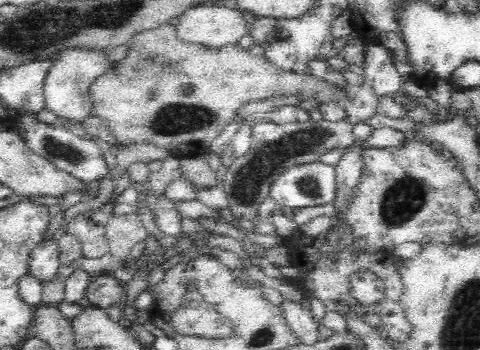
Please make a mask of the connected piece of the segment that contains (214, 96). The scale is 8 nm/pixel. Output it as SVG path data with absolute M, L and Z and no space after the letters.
M166 23L133 35L126 60L123 61L123 70L102 74L100 78L92 81L88 88L91 104L89 116L107 122L110 132L120 145L147 140L169 150L172 156L181 158L185 155L196 155L204 146L209 146L220 135L224 126L232 122L237 110L244 104L296 94L302 96L302 101L316 99L320 103L346 102L347 98L346 92L336 91L336 88L325 80L313 75L284 72L283 69L266 62L263 55L252 55L237 44L210 49L184 42L178 38L175 26Z

